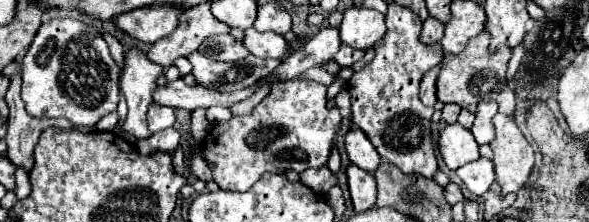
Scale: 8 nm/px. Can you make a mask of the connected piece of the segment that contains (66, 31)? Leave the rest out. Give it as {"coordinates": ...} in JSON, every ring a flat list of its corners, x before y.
{"coordinates":[[49,19,47,23,43,23,33,39,33,43,29,45,25,57,23,57,23,89,21,89,21,99,25,101,25,109,34,117,65,117,69,119,73,125,77,127,95,127,105,115,113,113,117,109,117,103,119,103,119,65,113,61,111,53,109,53,109,47,105,43,105,39,99,35,99,33,93,33,93,29,87,29,87,23,83,21,77,21,77,19]]}

